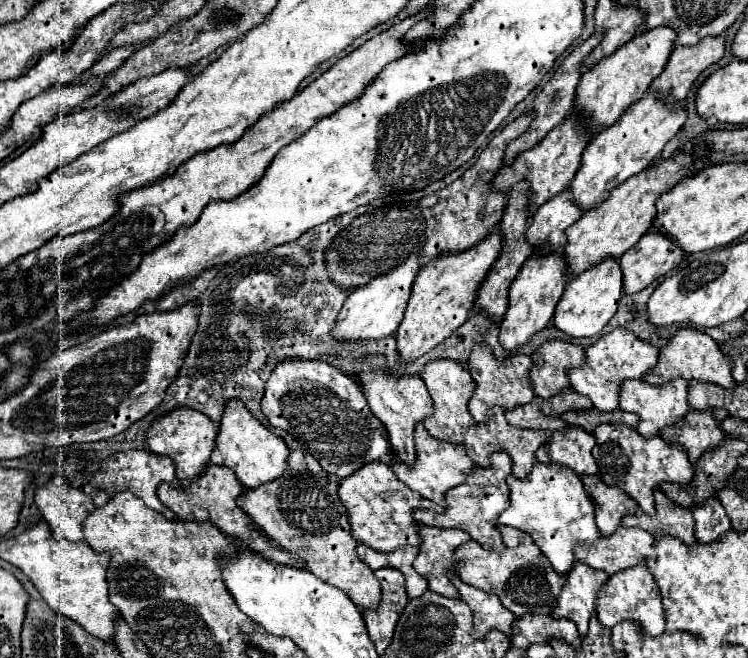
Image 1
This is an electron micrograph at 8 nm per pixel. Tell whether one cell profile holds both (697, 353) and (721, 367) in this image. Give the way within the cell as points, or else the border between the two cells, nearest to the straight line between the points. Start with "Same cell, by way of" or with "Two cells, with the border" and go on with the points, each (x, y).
Same cell, by way of (701, 370), (719, 374)

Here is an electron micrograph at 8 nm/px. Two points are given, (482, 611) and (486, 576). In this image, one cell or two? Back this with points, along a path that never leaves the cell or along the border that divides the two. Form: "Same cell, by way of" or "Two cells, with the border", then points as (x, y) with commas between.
Two cells, with the border (458, 574), (463, 583), (467, 583), (467, 585), (476, 587), (481, 591), (497, 595), (501, 603), (516, 618)

